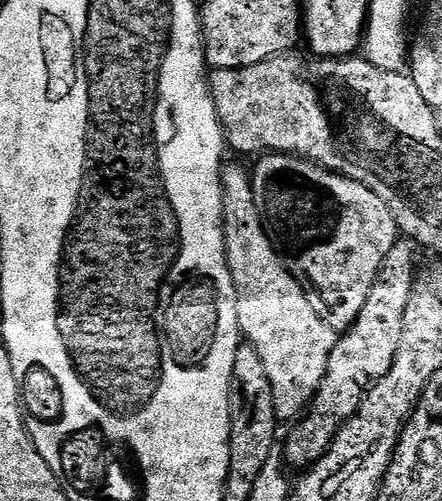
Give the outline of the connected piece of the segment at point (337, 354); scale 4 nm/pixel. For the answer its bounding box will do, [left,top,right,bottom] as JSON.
[284,237,416,468]

